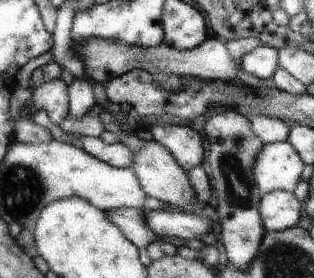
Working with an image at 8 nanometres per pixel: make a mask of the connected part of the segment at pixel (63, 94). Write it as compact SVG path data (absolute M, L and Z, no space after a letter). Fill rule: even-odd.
M60 78L48 80L32 89L33 109L43 109L48 114L50 121L59 125L69 115L69 90Z

